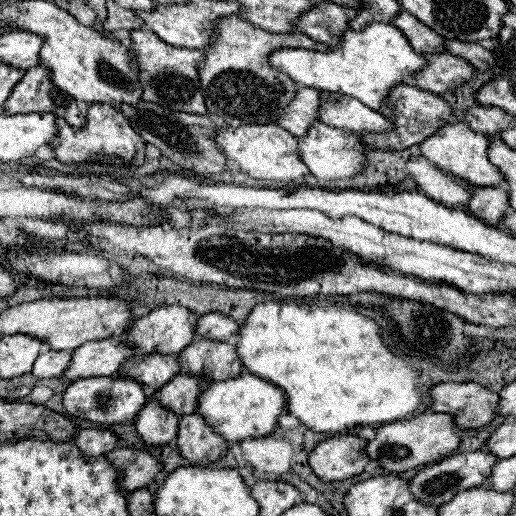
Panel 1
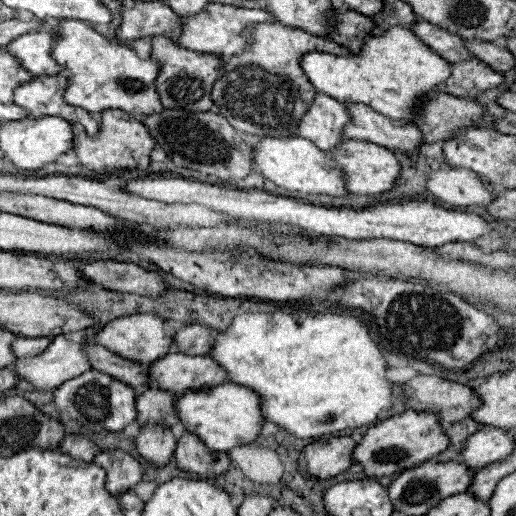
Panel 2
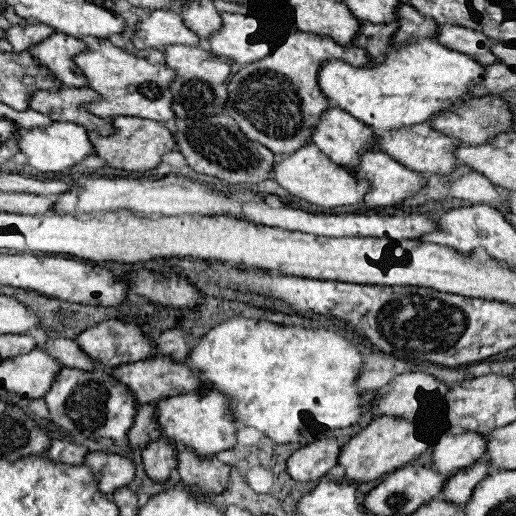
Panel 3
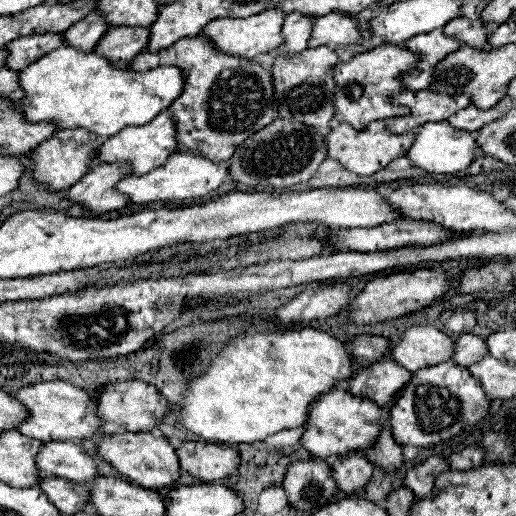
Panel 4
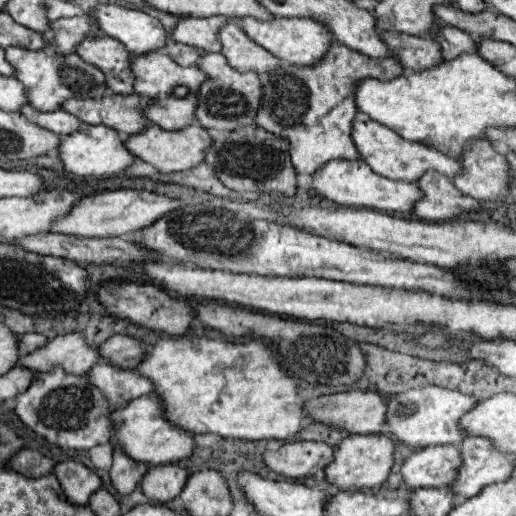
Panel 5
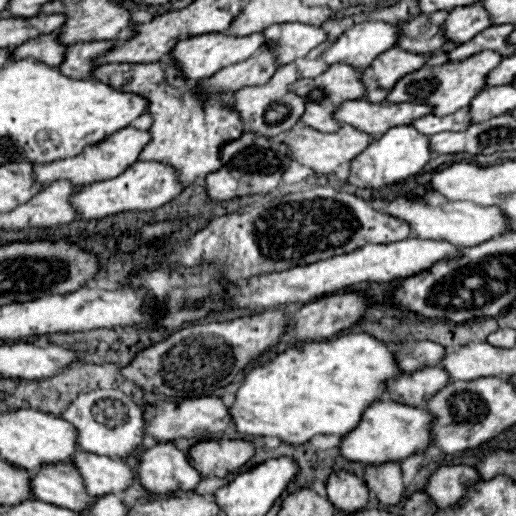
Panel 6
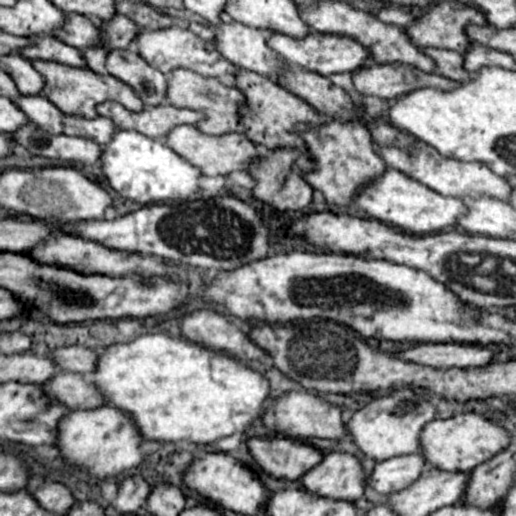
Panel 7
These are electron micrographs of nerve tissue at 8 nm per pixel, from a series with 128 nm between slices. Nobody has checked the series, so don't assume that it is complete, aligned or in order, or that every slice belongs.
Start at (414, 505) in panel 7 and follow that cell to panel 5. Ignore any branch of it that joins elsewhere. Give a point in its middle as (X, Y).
(483, 464)

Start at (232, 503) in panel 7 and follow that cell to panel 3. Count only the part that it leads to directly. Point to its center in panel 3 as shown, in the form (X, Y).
(326, 505)

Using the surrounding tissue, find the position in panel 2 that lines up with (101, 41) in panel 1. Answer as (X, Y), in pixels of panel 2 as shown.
(98, 42)

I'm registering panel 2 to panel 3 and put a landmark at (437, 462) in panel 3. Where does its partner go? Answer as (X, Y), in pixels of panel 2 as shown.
(443, 466)

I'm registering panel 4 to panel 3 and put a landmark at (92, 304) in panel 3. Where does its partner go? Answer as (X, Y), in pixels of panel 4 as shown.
(420, 304)

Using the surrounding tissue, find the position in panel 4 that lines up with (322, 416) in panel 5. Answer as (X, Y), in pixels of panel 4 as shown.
(193, 416)

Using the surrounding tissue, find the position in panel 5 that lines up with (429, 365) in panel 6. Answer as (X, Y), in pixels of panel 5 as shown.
(90, 366)

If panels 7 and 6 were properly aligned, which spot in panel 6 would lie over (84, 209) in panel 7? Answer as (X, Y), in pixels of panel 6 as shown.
(427, 204)

